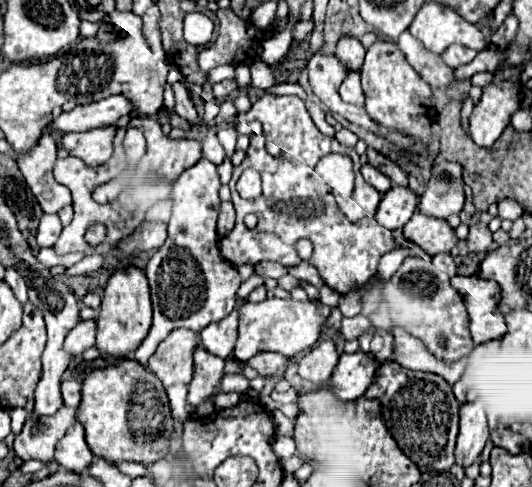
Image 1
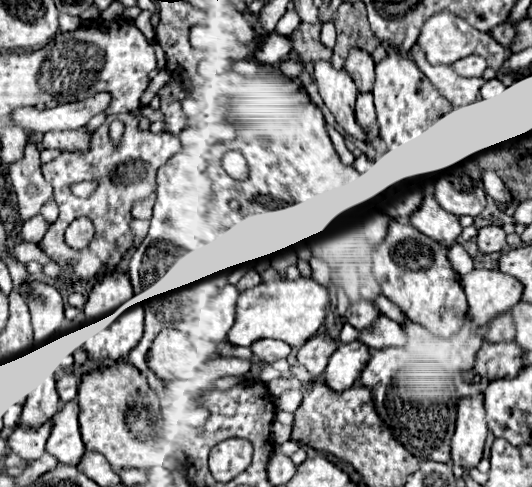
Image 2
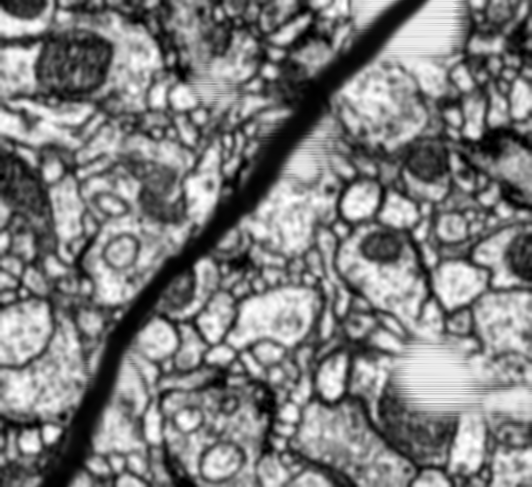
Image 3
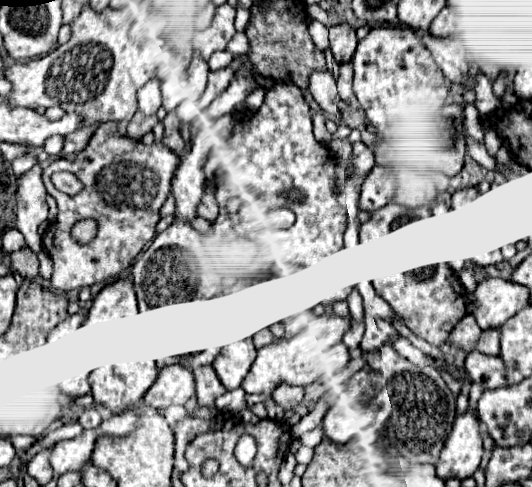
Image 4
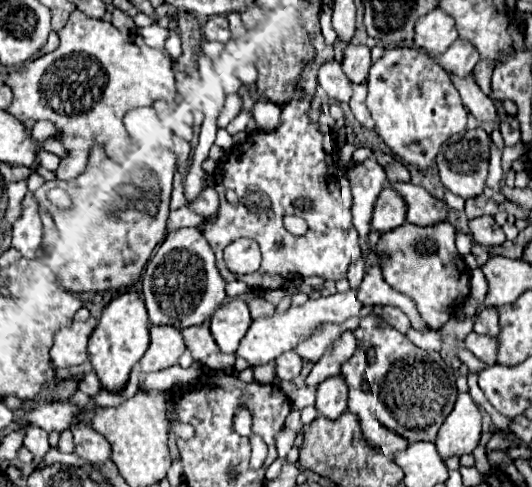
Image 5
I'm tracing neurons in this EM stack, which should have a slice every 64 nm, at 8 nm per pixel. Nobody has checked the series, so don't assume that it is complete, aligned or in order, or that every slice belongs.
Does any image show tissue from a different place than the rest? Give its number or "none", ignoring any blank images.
none

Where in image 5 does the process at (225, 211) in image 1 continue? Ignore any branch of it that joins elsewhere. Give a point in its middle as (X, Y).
(206, 205)

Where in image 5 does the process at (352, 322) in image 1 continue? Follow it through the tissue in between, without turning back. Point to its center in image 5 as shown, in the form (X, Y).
(397, 319)

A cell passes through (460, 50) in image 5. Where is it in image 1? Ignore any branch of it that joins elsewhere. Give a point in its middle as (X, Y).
(457, 56)

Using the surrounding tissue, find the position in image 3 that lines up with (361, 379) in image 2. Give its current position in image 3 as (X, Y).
(355, 385)

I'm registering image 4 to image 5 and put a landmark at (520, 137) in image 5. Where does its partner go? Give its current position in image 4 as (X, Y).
(500, 108)

